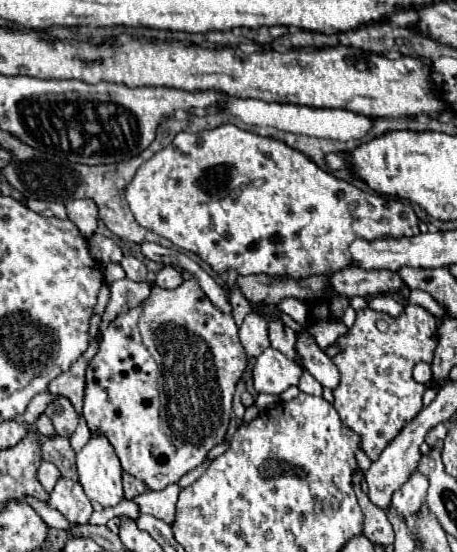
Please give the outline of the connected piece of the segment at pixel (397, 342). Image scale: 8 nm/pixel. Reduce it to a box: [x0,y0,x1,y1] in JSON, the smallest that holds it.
[333,305,437,461]

